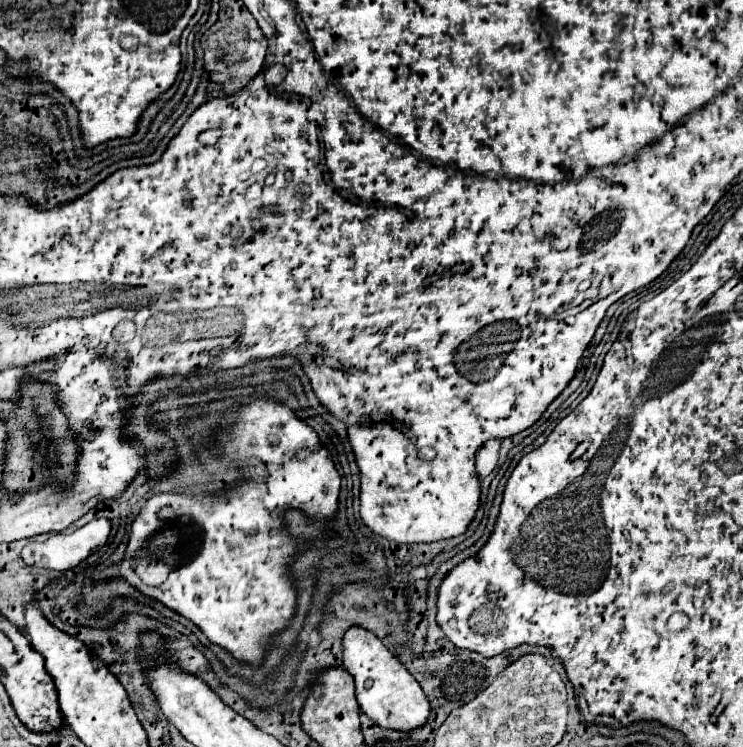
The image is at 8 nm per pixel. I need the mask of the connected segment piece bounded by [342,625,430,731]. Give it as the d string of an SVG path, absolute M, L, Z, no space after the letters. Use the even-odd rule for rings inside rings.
M352 625L342 637L342 659L346 671L356 681L356 699L360 703L360 709L372 721L376 721L380 727L398 731L410 731L426 723L430 705L420 683L372 631Z

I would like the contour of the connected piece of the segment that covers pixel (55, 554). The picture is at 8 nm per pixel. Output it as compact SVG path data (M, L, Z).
M92 519L90 523L86 523L82 529L76 529L72 535L52 535L42 543L30 541L24 549L22 549L22 559L26 561L26 565L34 565L34 567L44 567L44 569L54 569L54 571L68 571L72 567L76 567L78 563L82 563L88 555L96 553L100 547L104 547L110 536L111 522L110 519Z

